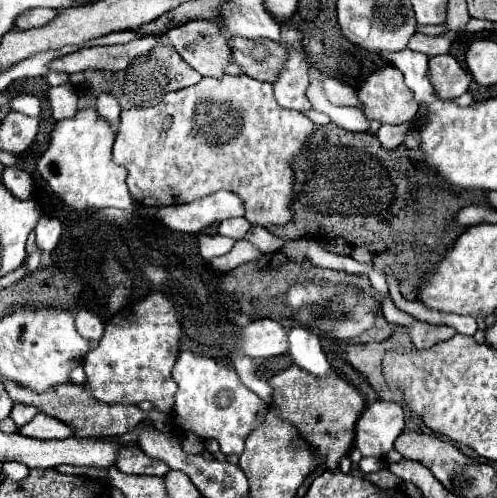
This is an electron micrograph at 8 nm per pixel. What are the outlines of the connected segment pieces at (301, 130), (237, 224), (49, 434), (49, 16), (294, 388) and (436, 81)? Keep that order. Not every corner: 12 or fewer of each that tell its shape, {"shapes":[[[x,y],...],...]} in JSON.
{"shapes":[[[249,76],[121,112],[113,162],[143,206],[235,192],[291,220],[315,124]],[[229,218],[219,224],[219,234],[239,240],[251,224],[245,218]],[[39,412],[19,434],[63,440],[73,430],[57,418]],[[35,8],[21,14],[15,22],[19,30],[43,26],[57,10]],[[331,370],[269,380],[273,406],[337,470],[365,408]],[[449,54],[429,58],[443,100],[461,96],[471,76]]]}

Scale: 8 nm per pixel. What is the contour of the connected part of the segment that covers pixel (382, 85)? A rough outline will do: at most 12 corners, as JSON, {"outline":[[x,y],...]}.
{"outline":[[397,66],[369,74],[357,90],[367,120],[403,124],[419,104]]}

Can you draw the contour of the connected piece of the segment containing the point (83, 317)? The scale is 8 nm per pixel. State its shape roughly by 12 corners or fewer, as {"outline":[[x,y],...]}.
{"outline":[[79,310],[75,326],[83,338],[101,338],[105,324],[91,310]]}

